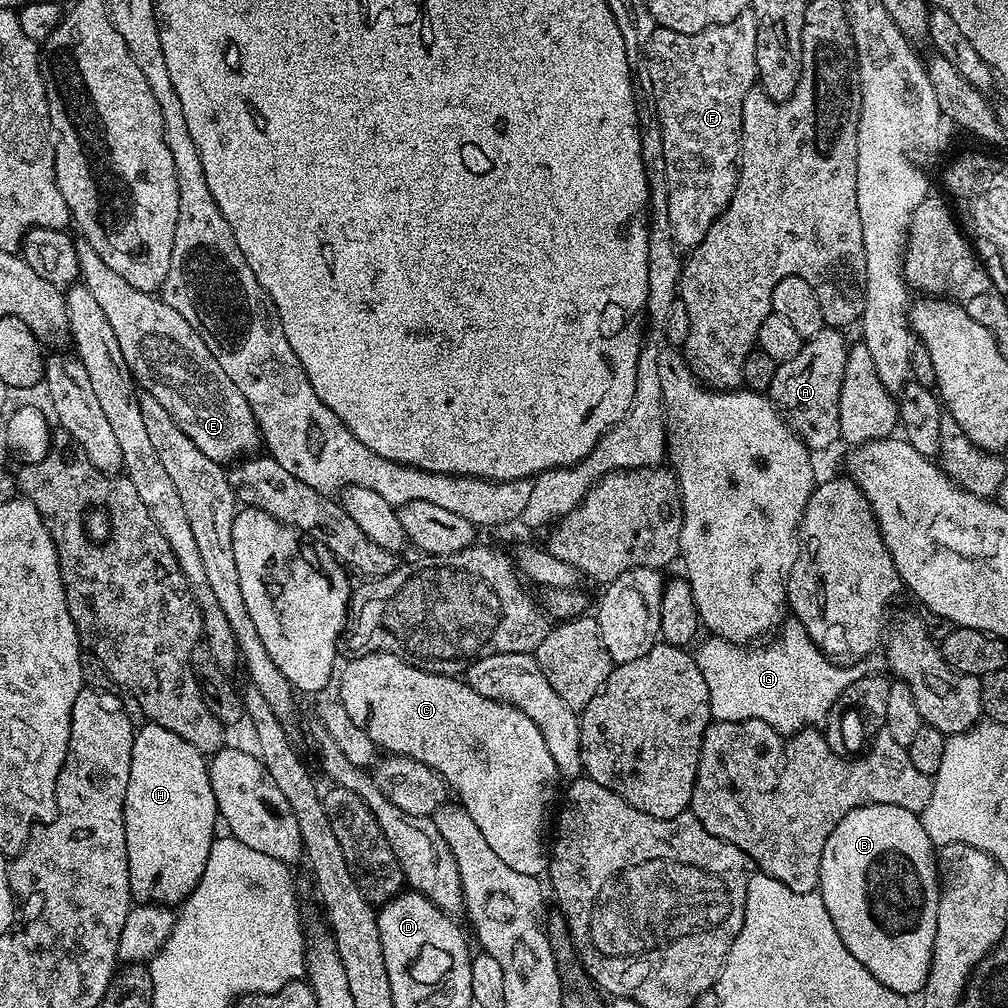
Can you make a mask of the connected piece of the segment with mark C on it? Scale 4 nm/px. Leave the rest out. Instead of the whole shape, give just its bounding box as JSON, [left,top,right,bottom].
[338,652,558,877]

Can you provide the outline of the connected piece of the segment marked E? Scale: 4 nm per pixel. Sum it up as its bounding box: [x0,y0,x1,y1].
[76,239,262,466]

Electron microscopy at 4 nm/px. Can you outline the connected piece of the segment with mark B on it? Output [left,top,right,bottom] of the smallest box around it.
[818,804,940,998]

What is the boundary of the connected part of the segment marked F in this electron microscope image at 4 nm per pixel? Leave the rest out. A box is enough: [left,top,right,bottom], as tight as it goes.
[642,11,757,250]

